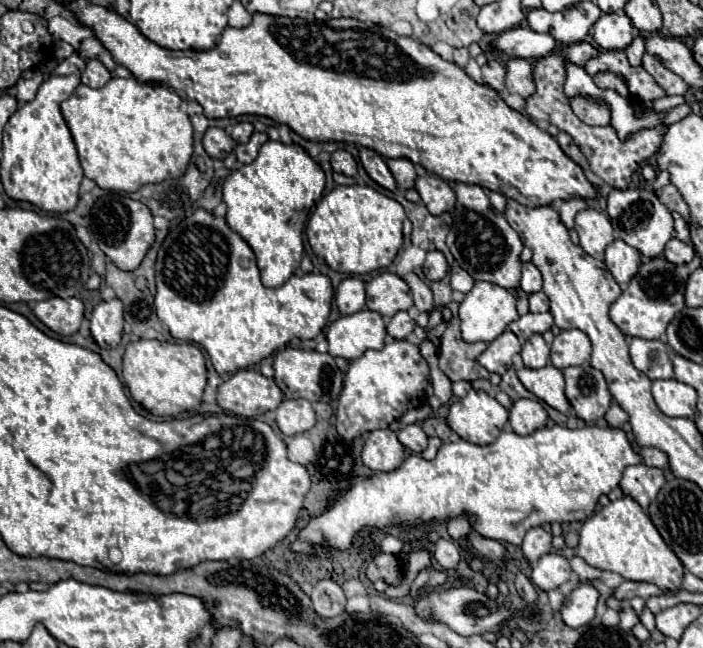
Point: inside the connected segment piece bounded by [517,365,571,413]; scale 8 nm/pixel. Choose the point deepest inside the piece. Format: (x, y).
(547, 383)

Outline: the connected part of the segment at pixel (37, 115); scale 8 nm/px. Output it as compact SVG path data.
M79 53L63 59L51 77L39 87L37 95L29 103L21 103L19 109L9 117L3 129L3 159L1 159L1 181L5 193L15 201L27 201L49 213L67 213L75 209L79 199L79 188L83 169L77 157L77 149L71 131L61 115L61 103L69 99L75 87L81 83L81 71L85 61Z

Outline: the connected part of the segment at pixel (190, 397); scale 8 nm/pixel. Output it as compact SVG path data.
M157 339L131 341L123 355L123 379L131 397L157 417L171 417L183 411L195 411L201 405L207 385L203 353L191 343L169 343Z

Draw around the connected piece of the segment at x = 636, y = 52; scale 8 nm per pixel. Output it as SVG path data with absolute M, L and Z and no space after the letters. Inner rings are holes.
M635 37L633 43L625 49L625 53L627 53L627 59L629 59L629 65L631 65L631 67L641 65L641 57L643 57L643 53L645 53L643 39L641 39L641 37Z

